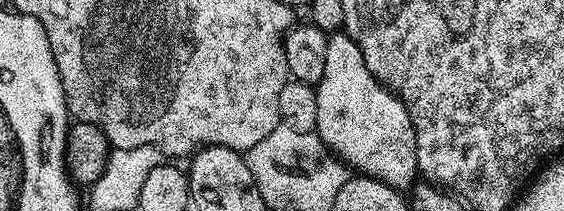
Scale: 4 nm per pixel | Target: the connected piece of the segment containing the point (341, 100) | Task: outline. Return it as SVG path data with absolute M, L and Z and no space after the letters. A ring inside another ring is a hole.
M346 31L330 33L325 50L325 74L317 87L317 122L314 131L344 164L374 176L390 188L407 190L416 183L417 138L409 110L365 64L353 37Z

